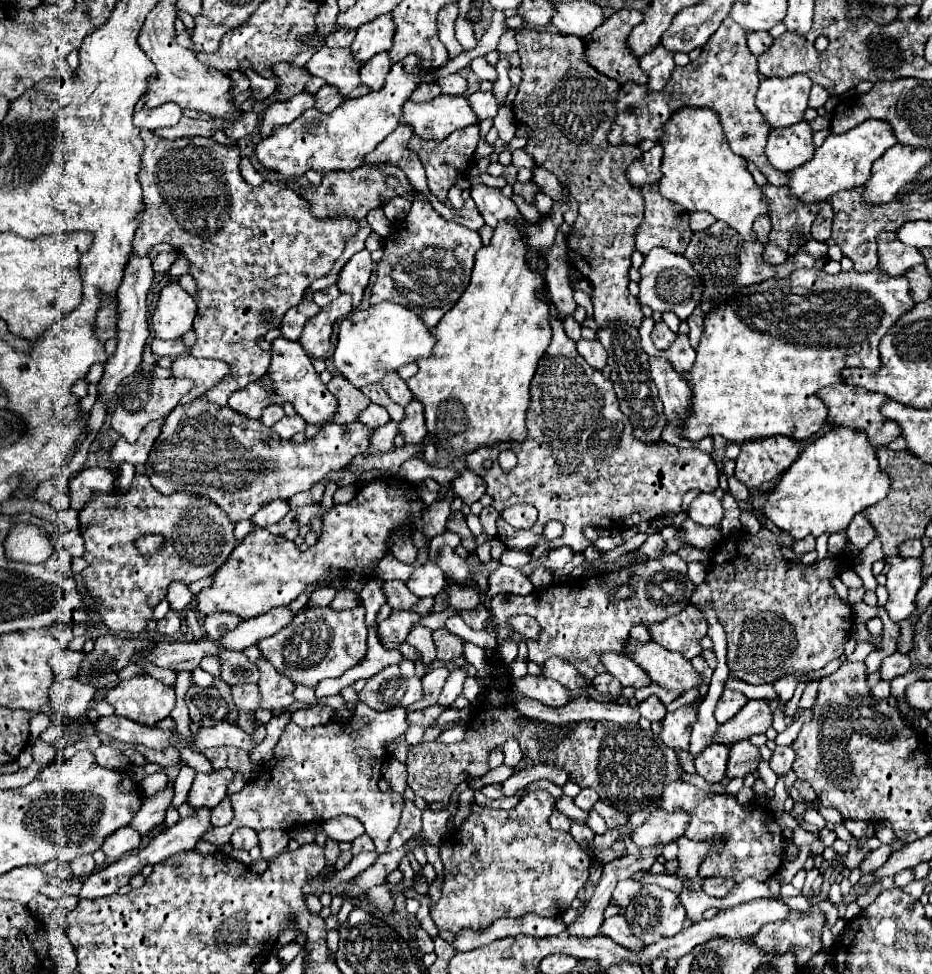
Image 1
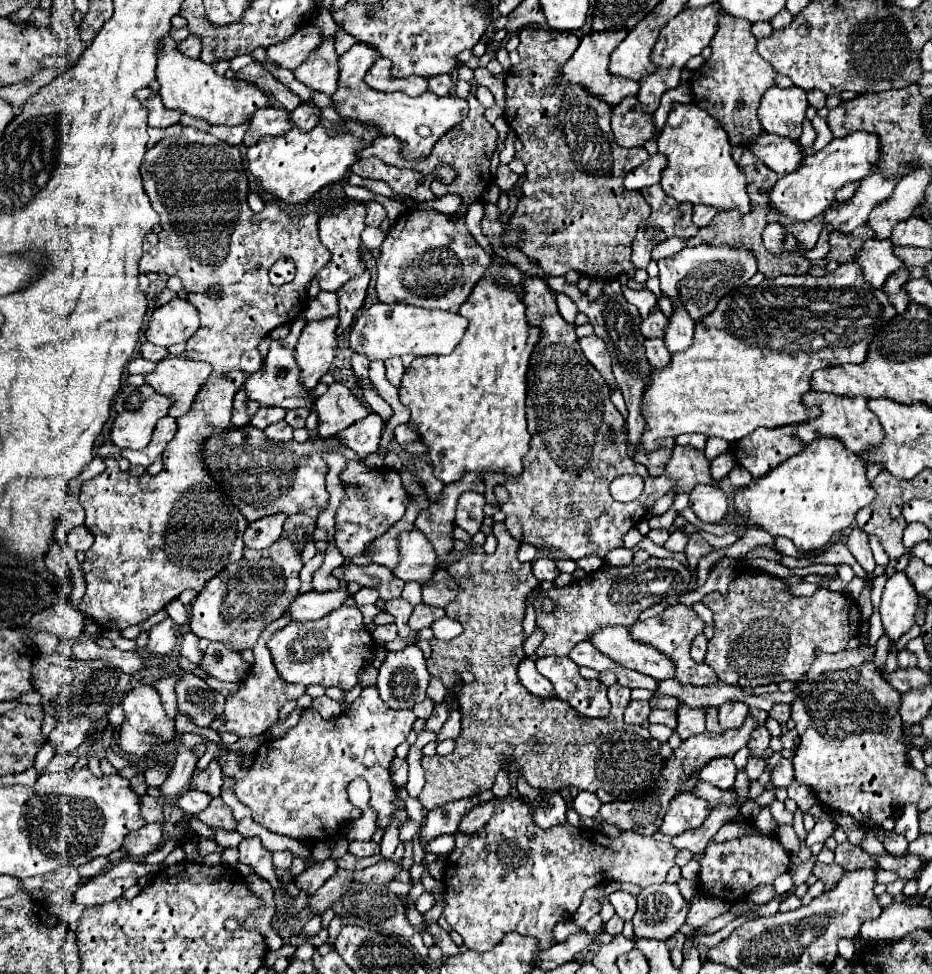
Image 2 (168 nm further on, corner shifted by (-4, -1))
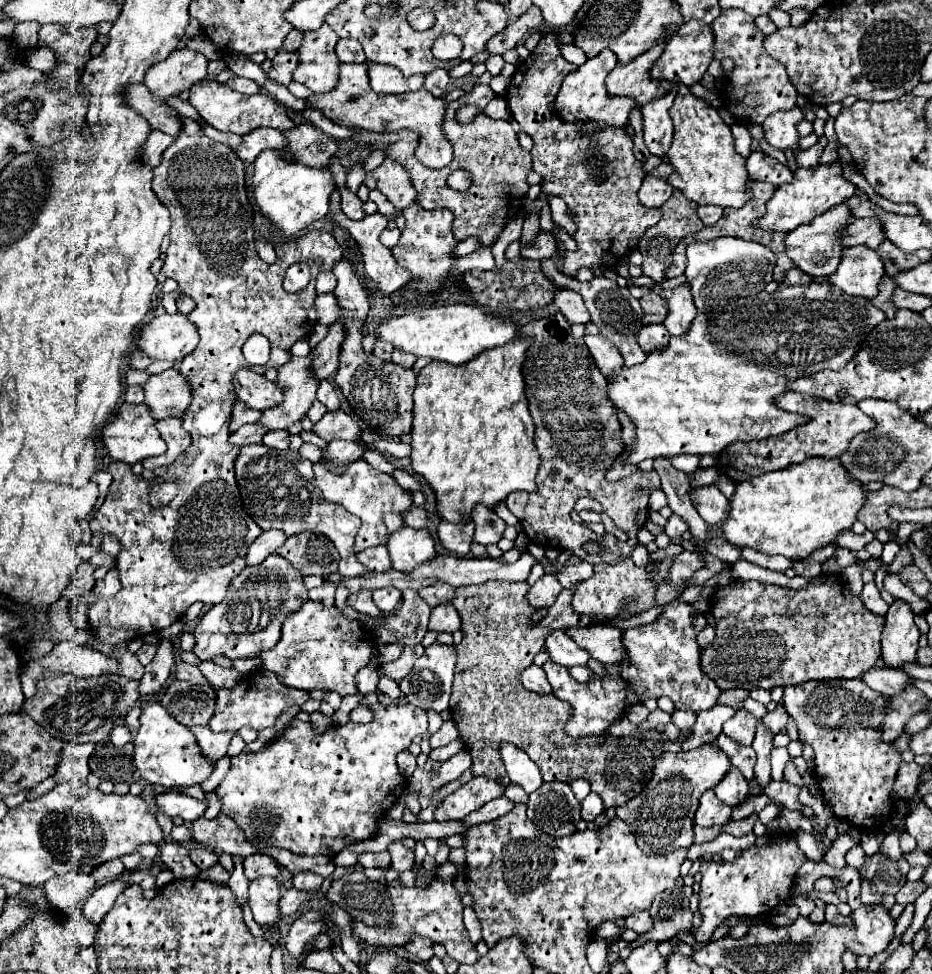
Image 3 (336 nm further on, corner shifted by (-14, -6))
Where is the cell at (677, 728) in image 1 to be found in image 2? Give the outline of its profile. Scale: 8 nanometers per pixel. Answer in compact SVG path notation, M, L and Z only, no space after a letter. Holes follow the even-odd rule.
M679 706L677 708L677 734L687 740L693 734L705 732L705 710L703 708L689 708L689 706Z

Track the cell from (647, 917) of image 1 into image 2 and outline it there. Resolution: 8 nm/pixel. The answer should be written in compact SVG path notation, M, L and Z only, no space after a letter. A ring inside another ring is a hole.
M659 884L641 890L633 928L637 938L669 940L679 932L687 918L689 904L683 900L677 884Z

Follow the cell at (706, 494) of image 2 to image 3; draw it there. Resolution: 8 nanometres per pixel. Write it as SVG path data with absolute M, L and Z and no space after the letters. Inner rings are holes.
M715 485L693 489L691 499L699 515L707 521L707 525L719 525L727 519L729 499Z

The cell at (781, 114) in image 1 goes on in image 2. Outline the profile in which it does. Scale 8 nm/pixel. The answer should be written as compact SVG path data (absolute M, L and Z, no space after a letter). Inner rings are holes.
M773 86L765 92L757 118L765 132L791 138L793 142L797 142L801 138L801 124L805 120L807 106L809 104L805 90L797 86Z

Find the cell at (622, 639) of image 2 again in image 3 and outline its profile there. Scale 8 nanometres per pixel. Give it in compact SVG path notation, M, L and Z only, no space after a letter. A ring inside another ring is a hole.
M593 625L591 629L567 629L567 635L577 641L589 655L605 665L617 665L627 659L623 649L623 629L615 625Z

